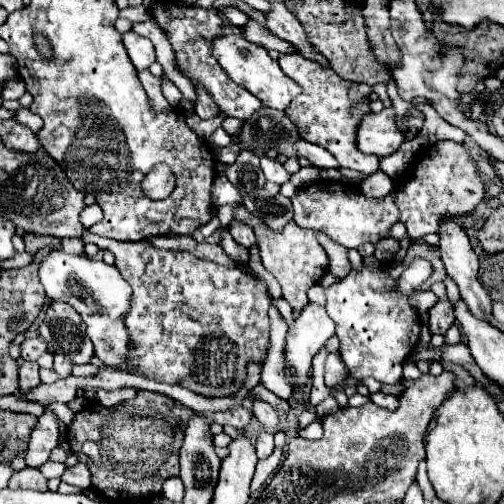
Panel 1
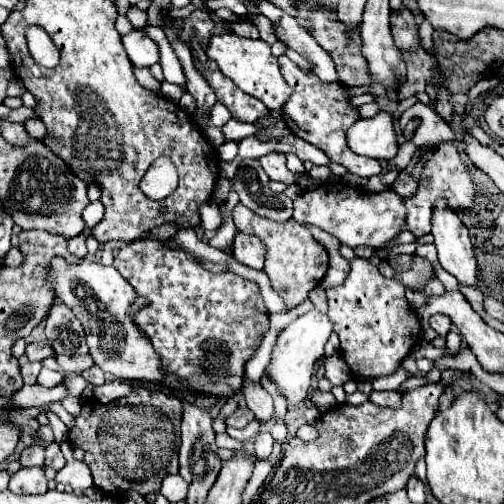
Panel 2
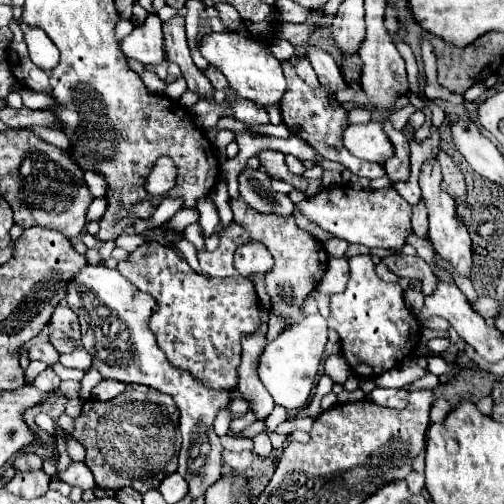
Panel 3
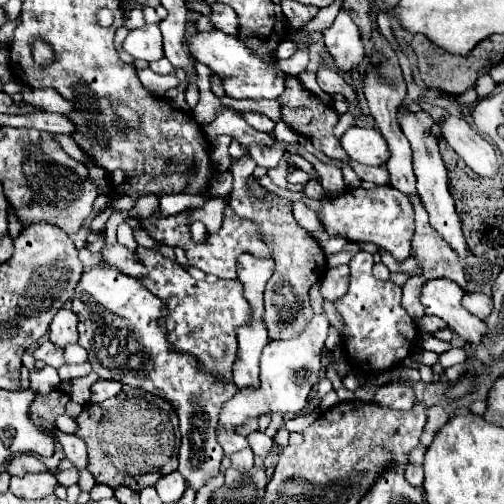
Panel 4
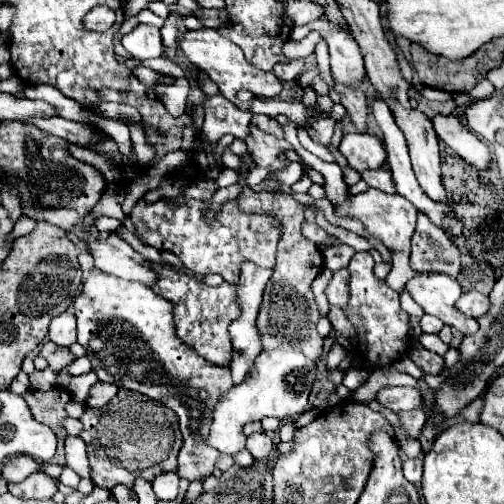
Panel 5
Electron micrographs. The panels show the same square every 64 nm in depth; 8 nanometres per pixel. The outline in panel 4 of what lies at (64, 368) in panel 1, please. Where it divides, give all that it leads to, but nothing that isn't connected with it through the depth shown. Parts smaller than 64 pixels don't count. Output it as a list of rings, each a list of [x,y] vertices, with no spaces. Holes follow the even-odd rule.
[[[72,344],[64,348],[64,358],[68,364],[82,364],[86,360],[86,352],[80,344]]]

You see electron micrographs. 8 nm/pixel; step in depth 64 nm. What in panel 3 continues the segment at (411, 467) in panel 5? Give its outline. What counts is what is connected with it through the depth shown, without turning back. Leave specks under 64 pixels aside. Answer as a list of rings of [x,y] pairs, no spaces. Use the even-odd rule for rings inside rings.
[[[412,470],[412,472],[406,476],[406,484],[408,484],[408,488],[410,488],[412,492],[420,494],[420,492],[424,490],[424,474]]]

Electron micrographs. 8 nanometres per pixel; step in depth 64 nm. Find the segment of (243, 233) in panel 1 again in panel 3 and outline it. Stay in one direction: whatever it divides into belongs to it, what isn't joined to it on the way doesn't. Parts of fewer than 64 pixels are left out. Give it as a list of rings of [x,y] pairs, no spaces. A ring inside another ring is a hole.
[[[248,242],[248,244],[244,244],[244,248],[236,250],[234,266],[240,276],[250,280],[254,274],[262,274],[262,276],[268,274],[274,266],[274,260],[264,244]]]

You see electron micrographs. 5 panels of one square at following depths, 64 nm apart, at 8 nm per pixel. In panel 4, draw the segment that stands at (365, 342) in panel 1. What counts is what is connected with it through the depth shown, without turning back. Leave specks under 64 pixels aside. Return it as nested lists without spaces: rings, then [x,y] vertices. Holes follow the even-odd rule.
[[[358,252],[350,260],[350,288],[348,294],[336,300],[336,308],[344,318],[344,336],[348,358],[364,372],[384,372],[398,366],[418,342],[418,330],[408,312],[400,306],[402,290],[392,282],[382,282],[372,276],[372,254]]]

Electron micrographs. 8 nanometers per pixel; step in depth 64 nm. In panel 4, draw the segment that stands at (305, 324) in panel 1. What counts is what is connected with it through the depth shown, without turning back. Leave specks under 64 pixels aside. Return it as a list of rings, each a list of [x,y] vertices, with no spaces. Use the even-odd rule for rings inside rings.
[[[314,316],[312,324],[308,324],[306,332],[292,340],[278,340],[270,342],[262,350],[260,358],[260,386],[258,388],[242,388],[238,390],[232,400],[228,400],[218,416],[218,430],[216,438],[226,455],[248,448],[247,437],[240,436],[236,428],[244,424],[248,418],[258,418],[262,414],[282,412],[282,414],[296,414],[306,406],[308,394],[312,386],[318,382],[320,372],[320,354],[328,336],[330,322],[326,316]]]

